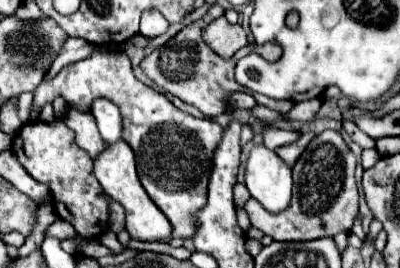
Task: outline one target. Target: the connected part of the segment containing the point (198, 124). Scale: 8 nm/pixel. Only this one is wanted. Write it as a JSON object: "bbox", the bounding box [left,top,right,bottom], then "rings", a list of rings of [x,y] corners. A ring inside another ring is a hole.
{"bbox":[28,47,224,237],"rings":[[[96,47],[96,51],[88,59],[66,65],[52,81],[42,81],[34,91],[32,111],[28,121],[30,123],[38,121],[42,107],[46,103],[52,103],[56,97],[64,97],[74,109],[82,113],[88,113],[92,109],[92,103],[100,97],[112,101],[120,109],[124,117],[122,139],[132,147],[136,155],[140,183],[144,185],[150,199],[162,209],[162,213],[172,223],[174,227],[172,237],[194,237],[198,231],[196,213],[208,201],[212,159],[216,145],[224,135],[224,129],[216,121],[196,119],[176,109],[162,93],[138,81],[130,69],[130,59],[124,51],[112,53],[112,51],[100,51]],[[192,149],[200,151],[200,153],[190,153],[198,157],[188,157],[188,151]],[[200,155],[204,155],[206,161],[200,159]]]}

